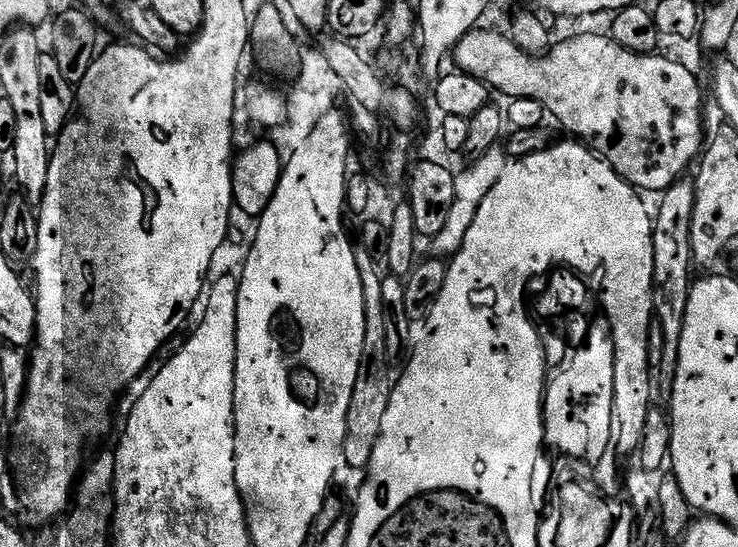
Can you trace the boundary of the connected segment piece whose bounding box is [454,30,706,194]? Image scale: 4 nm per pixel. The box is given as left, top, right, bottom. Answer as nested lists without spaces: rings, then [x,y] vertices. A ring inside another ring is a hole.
[[[480,31],[466,33],[456,44],[455,67],[478,78],[489,89],[497,88],[505,98],[521,102],[537,100],[572,135],[569,137],[587,144],[633,188],[663,194],[687,173],[684,171],[688,167],[691,169],[697,163],[706,144],[706,132],[704,136],[704,124],[700,121],[700,84],[686,65],[667,60],[661,54],[631,52],[608,34],[576,36],[561,44],[553,43],[543,56],[531,56],[505,33],[503,36],[500,32]]]

